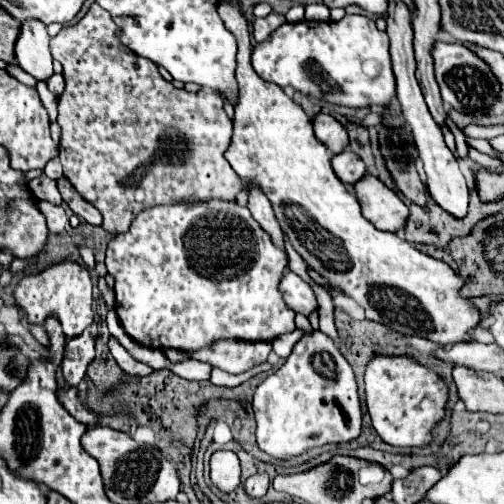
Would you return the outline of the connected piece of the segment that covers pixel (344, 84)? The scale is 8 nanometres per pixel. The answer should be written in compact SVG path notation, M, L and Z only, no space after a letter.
M344 15L340 21L298 21L278 27L268 41L258 43L252 53L252 65L256 73L280 87L294 87L296 91L344 107L386 107L396 99L396 79L392 71L392 59L388 51L388 33L380 31L366 15Z

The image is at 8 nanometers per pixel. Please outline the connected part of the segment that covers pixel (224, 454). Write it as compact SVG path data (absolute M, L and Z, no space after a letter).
M228 449L214 451L214 455L210 457L210 481L216 489L220 489L226 495L236 491L240 485L238 455Z

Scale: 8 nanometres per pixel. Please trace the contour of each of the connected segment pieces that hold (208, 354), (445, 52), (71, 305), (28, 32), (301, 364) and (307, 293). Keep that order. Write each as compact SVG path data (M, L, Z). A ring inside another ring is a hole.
M224 339L224 341L216 341L212 347L190 353L190 357L216 365L228 373L244 373L266 363L270 351L272 345L264 341L248 343L248 341Z
M436 41L432 49L432 57L434 57L434 75L440 87L442 101L470 117L478 117L478 119L486 117L488 109L498 101L500 95L498 79L494 77L494 73L490 73L490 67L486 67L486 63L478 55L474 55L472 49L458 43Z
M72 261L54 265L38 275L26 275L26 279L22 279L18 283L18 287L14 289L14 297L16 297L16 303L26 309L28 323L42 325L50 313L58 315L66 337L78 337L94 319L92 309L90 309L90 305L92 305L90 275L84 267L80 267L78 263L72 263Z
M26 21L20 25L18 41L16 41L16 61L20 67L32 77L46 81L52 71L52 55L50 55L50 35L42 21Z
M312 329L310 333L302 333L300 341L294 345L286 363L258 385L254 393L252 409L258 423L256 441L260 449L264 449L274 459L294 457L306 451L308 447L326 445L326 443L342 443L342 441L356 439L360 435L362 415L360 415L360 403L358 403L358 391L356 391L352 367L338 351L338 345L326 333L316 331L316 329Z
M286 269L286 273L282 275L282 281L278 287L280 287L282 299L286 301L286 305L290 309L294 309L296 313L310 315L314 309L318 309L318 303L316 303L316 297L314 297L314 291L310 289L310 285L306 281L302 281L290 269Z

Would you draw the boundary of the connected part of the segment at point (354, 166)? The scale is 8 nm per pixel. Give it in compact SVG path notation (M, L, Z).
M342 151L342 153L334 155L332 169L336 171L336 175L342 183L356 183L362 175L366 175L364 161L352 151Z

